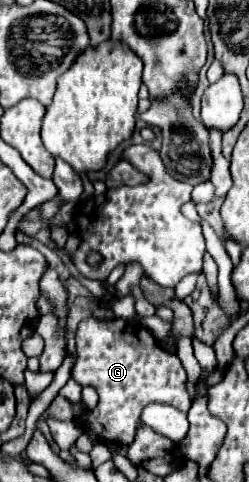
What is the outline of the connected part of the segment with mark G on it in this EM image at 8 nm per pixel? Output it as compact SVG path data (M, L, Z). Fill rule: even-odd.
M86 318L76 332L78 360L72 368L72 378L80 386L94 386L100 402L96 410L78 418L84 430L92 430L102 440L116 444L132 444L140 422L140 412L150 402L172 404L178 410L188 410L192 400L186 390L186 370L178 356L162 350L154 336L136 320L94 320Z

